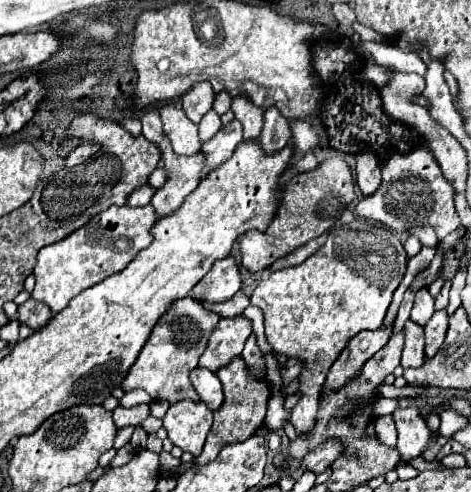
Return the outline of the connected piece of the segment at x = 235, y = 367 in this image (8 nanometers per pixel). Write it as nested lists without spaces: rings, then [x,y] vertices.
[[[235,358],[231,364],[227,364],[225,368],[221,368],[217,372],[221,384],[223,384],[223,392],[225,392],[225,402],[223,406],[215,412],[215,420],[213,420],[213,428],[207,436],[205,448],[201,452],[201,456],[195,458],[195,464],[207,464],[211,460],[217,458],[217,454],[221,452],[223,446],[233,444],[233,442],[245,442],[257,428],[263,426],[265,420],[265,412],[267,412],[267,400],[269,400],[269,384],[265,380],[255,380],[247,374],[245,362],[243,358]]]

